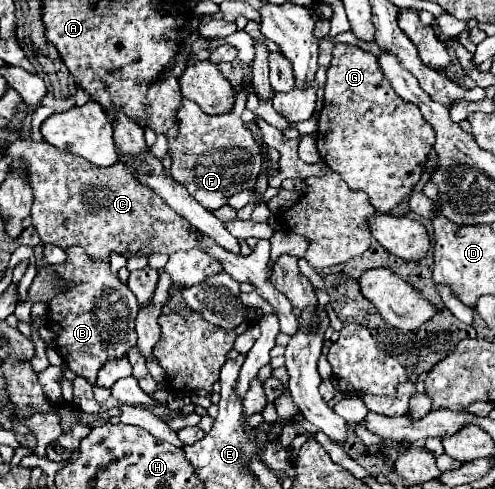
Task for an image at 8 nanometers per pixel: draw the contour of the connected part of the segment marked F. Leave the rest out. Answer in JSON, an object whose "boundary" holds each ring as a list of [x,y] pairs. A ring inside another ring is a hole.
{"boundary":[[[238,89],[234,97],[234,107],[226,115],[206,115],[194,101],[188,99],[182,99],[182,105],[178,109],[180,133],[170,143],[170,173],[208,211],[226,205],[226,201],[238,191],[254,189],[256,177],[262,169],[260,147],[240,119],[240,113],[244,111],[250,93],[254,93],[254,89]]]}

